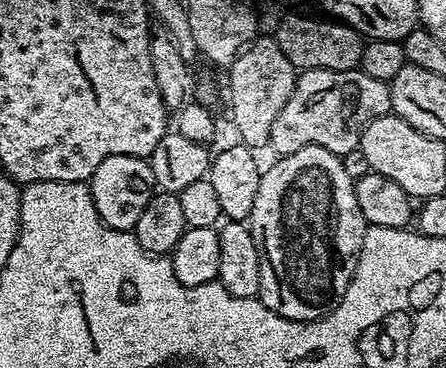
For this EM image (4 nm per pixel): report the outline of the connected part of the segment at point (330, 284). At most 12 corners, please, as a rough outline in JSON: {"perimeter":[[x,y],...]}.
{"perimeter":[[282,155],[249,219],[258,297],[323,318],[368,224],[340,155]]}

